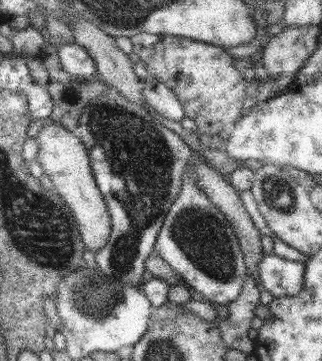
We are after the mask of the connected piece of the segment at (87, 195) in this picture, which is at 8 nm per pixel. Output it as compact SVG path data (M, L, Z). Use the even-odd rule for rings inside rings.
M49 118L43 129L37 135L41 143L41 154L38 162L44 172L55 185L55 190L73 209L78 223L81 223L81 233L85 235L85 243L89 250L98 253L109 244L113 235L113 217L108 200L97 183L96 173L92 169L92 155L80 135L65 127L65 124Z

